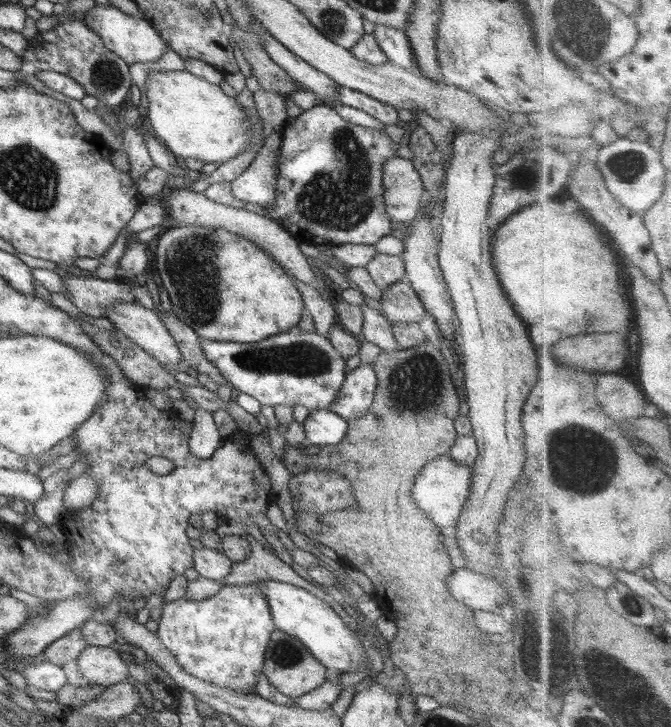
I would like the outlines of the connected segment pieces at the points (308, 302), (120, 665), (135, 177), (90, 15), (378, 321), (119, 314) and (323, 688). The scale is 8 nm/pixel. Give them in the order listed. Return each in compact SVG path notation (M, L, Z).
M284 268L284 271L295 280L297 290L302 294L304 307L313 316L316 333L328 337L328 340L330 340L330 327L336 321L336 311L333 308L333 301L327 302L327 300L323 300L324 296L317 289L298 281L298 278L294 274L290 274L286 268Z
M88 646L77 662L87 684L108 687L126 681L129 676L129 665L122 660L116 646Z
M132 125L125 127L122 131L121 150L128 155L131 167L128 174L136 186L140 177L154 168L148 148L144 143L144 135L138 129L134 129Z
M94 3L82 21L102 37L108 50L120 56L133 69L136 68L137 64L149 65L158 60L166 50L166 41L160 37L161 34L156 29L151 27L149 21L128 15L114 4Z
M362 304L362 334L365 341L379 346L383 352L398 351L398 341L392 332L392 323L379 312Z
M122 302L108 306L104 317L169 370L176 368L183 357L174 337L154 309Z
M336 673L328 676L322 685L311 692L293 699L293 707L299 707L305 710L324 711L331 708L331 705L339 699L342 691L342 685L337 682L342 673Z

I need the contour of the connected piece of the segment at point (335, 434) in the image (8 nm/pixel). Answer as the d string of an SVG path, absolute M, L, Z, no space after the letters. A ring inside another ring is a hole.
M330 410L311 411L302 422L306 443L333 448L346 436L348 421Z

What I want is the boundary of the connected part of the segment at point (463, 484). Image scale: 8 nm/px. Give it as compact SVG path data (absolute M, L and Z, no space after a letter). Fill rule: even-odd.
M450 455L428 462L416 475L412 482L412 499L416 503L416 508L424 511L434 521L436 526L455 526L460 520L460 512L466 506L466 500L470 496L472 488L472 468L468 465L456 463Z

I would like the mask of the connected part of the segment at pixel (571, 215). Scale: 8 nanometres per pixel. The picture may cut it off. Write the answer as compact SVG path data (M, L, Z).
M562 199L537 201L512 214L495 228L492 231L491 241L492 265L496 269L503 292L509 302L512 302L518 316L540 337L550 336L562 342L546 348L544 344L540 344L539 339L535 349L540 362L544 362L544 358L546 360L550 358L551 365L555 366L561 363L571 368L590 366L590 368L582 368L582 371L595 374L616 373L628 364L632 350L626 342L624 332L636 317L631 281L624 280L624 276L628 274L624 272L626 266L623 255L616 248L614 239L598 223L594 224L590 213L568 212L566 206L562 204Z

